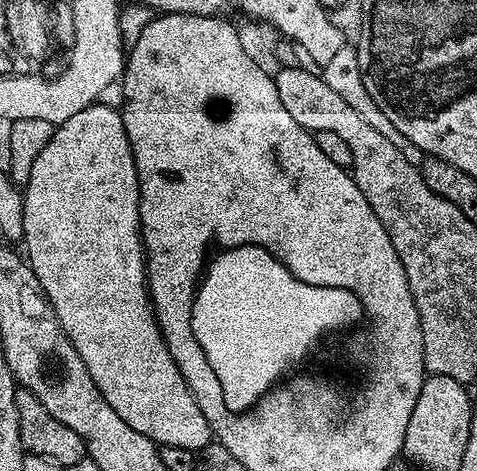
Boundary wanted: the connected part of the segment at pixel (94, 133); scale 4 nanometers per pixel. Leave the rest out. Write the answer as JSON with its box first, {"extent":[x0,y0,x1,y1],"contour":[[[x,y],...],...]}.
{"extent":[21,103,212,451],"contour":[[[96,103],[85,107],[81,111],[77,111],[77,115],[62,121],[56,128],[55,134],[49,139],[49,143],[45,143],[45,151],[41,151],[41,155],[37,155],[37,159],[33,163],[33,171],[29,171],[29,179],[21,193],[21,210],[23,212],[21,245],[27,248],[25,260],[31,266],[33,275],[37,275],[37,279],[61,323],[63,334],[68,341],[73,343],[77,355],[81,355],[81,363],[85,363],[85,367],[89,371],[97,391],[101,391],[105,403],[109,403],[109,407],[113,407],[113,411],[117,411],[117,415],[121,415],[121,419],[125,419],[125,423],[129,423],[129,427],[133,427],[133,431],[141,431],[141,435],[145,435],[150,441],[155,442],[156,446],[168,445],[169,447],[185,447],[202,451],[204,447],[212,444],[211,428],[205,415],[201,415],[201,407],[197,407],[197,399],[193,399],[181,371],[177,371],[177,363],[173,363],[173,355],[169,355],[169,347],[165,347],[165,339],[159,330],[159,324],[147,291],[147,262],[143,248],[143,235],[139,228],[139,176],[131,144],[125,131],[123,114],[116,106],[114,109],[111,105],[103,104]]]}

